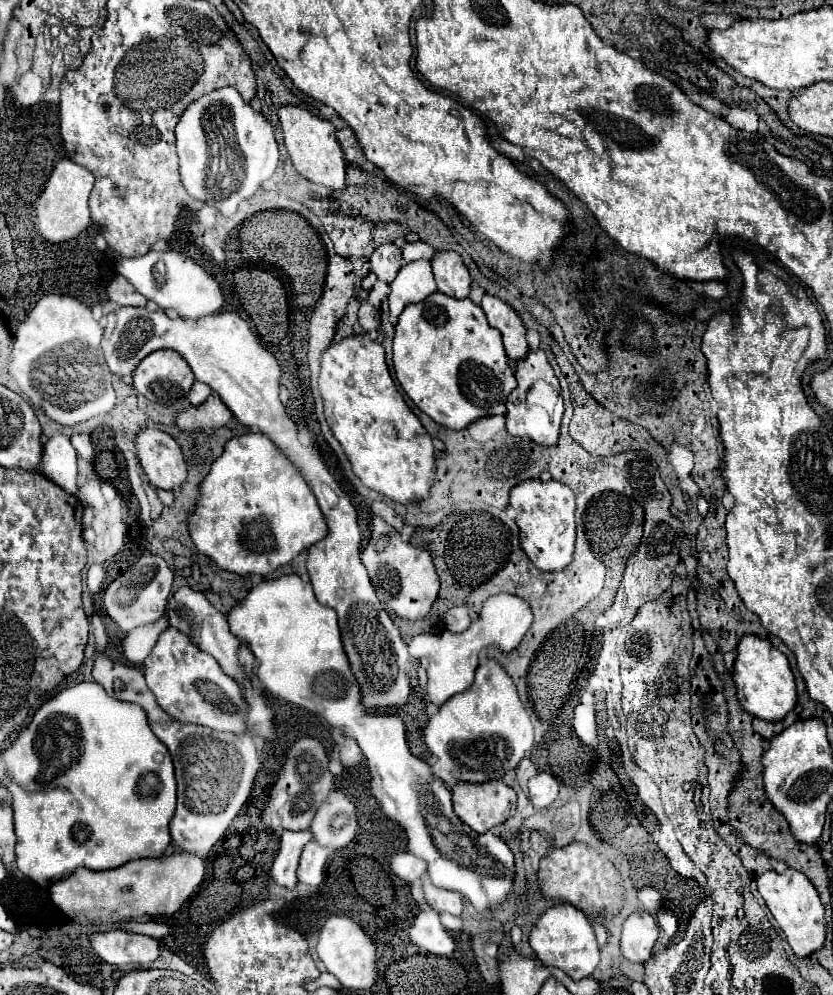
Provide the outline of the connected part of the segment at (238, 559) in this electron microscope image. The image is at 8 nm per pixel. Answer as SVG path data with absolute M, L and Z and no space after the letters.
M265 434L235 436L199 484L195 510L187 520L195 546L217 546L223 570L261 574L287 564L327 534L317 500L297 468Z

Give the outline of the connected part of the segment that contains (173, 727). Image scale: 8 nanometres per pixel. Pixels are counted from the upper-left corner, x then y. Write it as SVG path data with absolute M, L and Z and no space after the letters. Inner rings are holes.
M97 654L93 664L93 678L99 682L109 694L119 700L135 702L145 708L151 730L159 736L161 742L169 748L175 764L175 778L177 778L177 810L169 822L171 840L177 848L203 854L209 852L215 842L225 834L233 818L239 814L241 806L251 794L253 780L257 770L261 768L261 760L253 740L247 734L227 734L217 732L205 726L191 726L171 718L163 708L155 702L155 696L147 688L145 676L123 662L115 662L107 654ZM121 680L121 690L113 690L113 682ZM187 812L193 812L187 820Z

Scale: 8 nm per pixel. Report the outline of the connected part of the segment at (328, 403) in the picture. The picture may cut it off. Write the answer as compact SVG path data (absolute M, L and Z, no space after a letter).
M365 334L349 336L341 342L333 342L321 358L321 374L319 374L319 392L325 402L325 420L345 450L347 458L353 464L355 476L371 490L401 502L423 502L429 496L431 484L435 480L435 446L419 418L405 404L399 394L389 368L385 364L385 350L381 344L371 342Z

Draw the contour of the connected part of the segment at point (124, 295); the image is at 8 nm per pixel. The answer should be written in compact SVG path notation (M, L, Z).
M115 276L115 280L107 288L107 296L111 302L119 306L145 306L147 304L147 298L135 292L133 286L123 276Z

